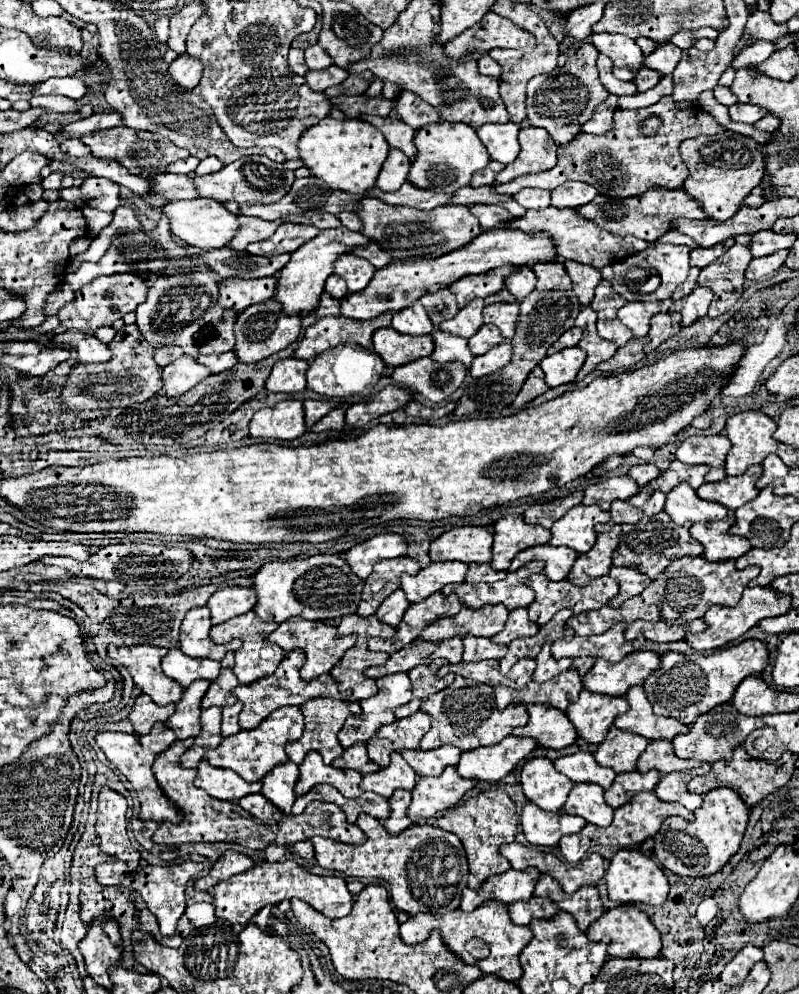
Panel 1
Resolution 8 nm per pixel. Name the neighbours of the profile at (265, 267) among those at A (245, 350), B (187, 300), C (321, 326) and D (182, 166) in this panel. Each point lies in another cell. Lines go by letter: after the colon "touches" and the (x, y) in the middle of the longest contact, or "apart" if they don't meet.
A: apart
B: touches (207, 268)
C: apart
D: apart

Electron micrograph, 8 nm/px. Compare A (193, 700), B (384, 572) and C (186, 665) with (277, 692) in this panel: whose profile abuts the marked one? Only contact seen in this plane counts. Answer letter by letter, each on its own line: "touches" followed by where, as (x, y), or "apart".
A: apart
B: apart
C: apart

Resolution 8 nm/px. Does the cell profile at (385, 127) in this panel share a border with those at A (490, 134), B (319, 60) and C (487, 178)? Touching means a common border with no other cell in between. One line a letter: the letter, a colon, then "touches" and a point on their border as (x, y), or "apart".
A: apart
B: apart
C: apart

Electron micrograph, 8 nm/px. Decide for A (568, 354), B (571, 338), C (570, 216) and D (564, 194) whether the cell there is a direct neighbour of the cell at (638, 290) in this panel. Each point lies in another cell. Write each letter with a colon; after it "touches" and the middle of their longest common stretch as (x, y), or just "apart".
A: apart
B: apart
C: touches (629, 255)
D: apart

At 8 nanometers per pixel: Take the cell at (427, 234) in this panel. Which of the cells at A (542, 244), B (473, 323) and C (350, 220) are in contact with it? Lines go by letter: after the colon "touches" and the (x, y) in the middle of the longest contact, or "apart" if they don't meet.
A: touches (440, 255)
B: apart
C: touches (359, 219)

